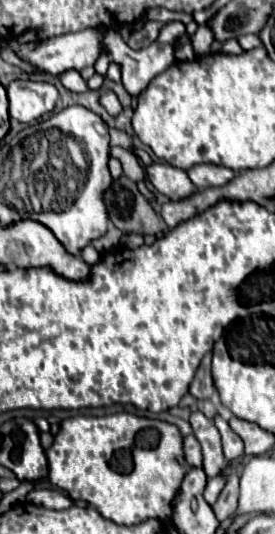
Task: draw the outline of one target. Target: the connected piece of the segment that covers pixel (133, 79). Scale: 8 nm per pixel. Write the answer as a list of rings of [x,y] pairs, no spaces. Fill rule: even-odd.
[[[172,21],[172,23],[168,23],[168,25],[160,31],[160,37],[158,37],[150,47],[144,47],[144,49],[140,49],[140,51],[134,51],[134,49],[130,49],[130,47],[122,41],[122,37],[120,37],[120,33],[118,33],[116,29],[108,29],[106,35],[104,35],[104,47],[106,47],[106,51],[99,56],[94,64],[94,69],[96,73],[106,77],[110,63],[118,63],[118,65],[122,67],[122,85],[124,85],[124,89],[130,93],[130,97],[138,97],[138,95],[150,85],[150,79],[154,79],[158,73],[166,71],[166,69],[176,61],[176,57],[172,55],[174,39],[176,39],[178,35],[185,33],[185,24],[181,21]]]

